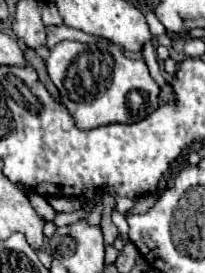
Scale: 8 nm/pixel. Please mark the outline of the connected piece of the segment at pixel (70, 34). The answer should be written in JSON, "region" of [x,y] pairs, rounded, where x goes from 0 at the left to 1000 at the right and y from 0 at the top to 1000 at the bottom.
{"region":[[[234,95],[234,176],[254,183],[283,154],[302,147],[380,147],[380,154],[478,154],[468,132],[439,132],[439,125],[410,125],[390,110],[361,110],[361,103],[332,103],[332,95]]]}

